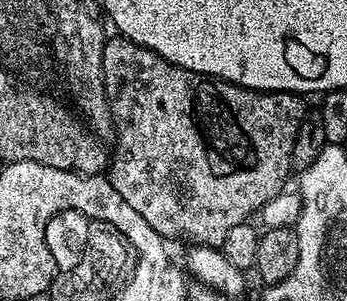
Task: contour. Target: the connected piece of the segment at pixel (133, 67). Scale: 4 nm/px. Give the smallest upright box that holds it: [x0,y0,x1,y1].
[102,37,306,249]

